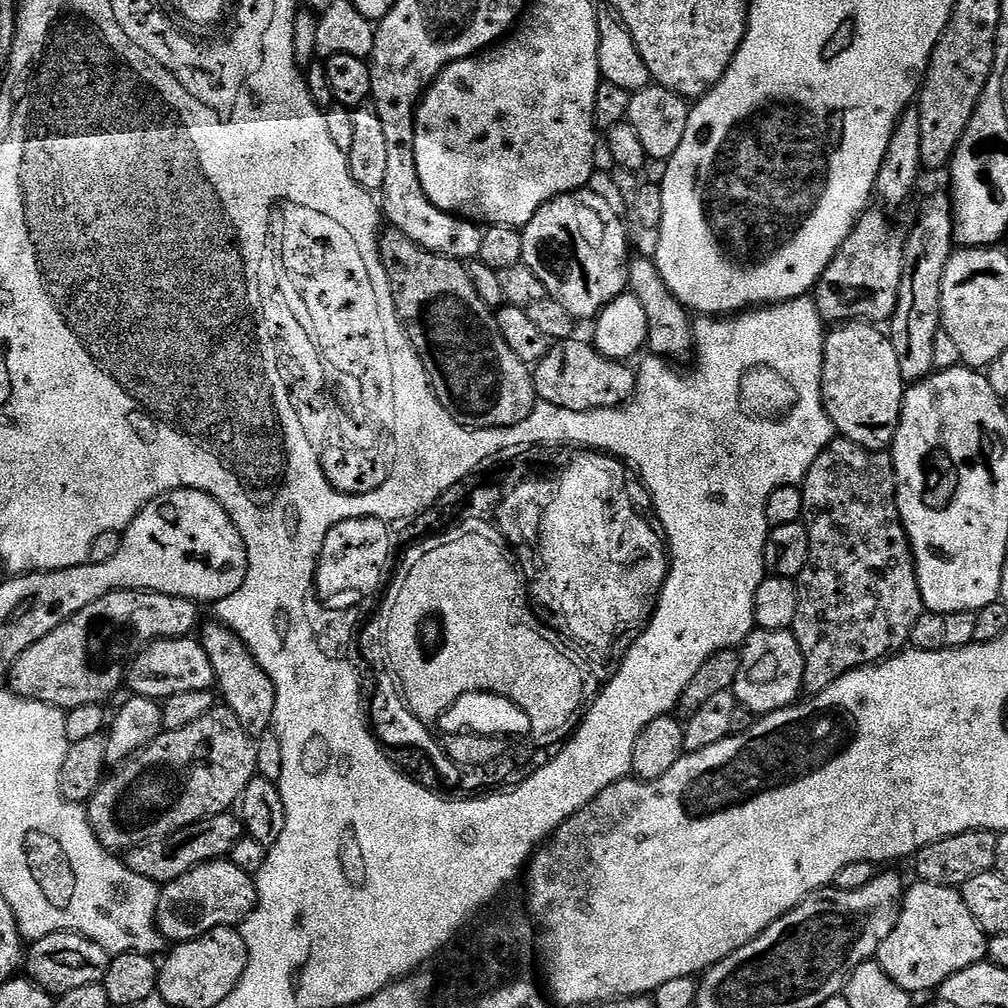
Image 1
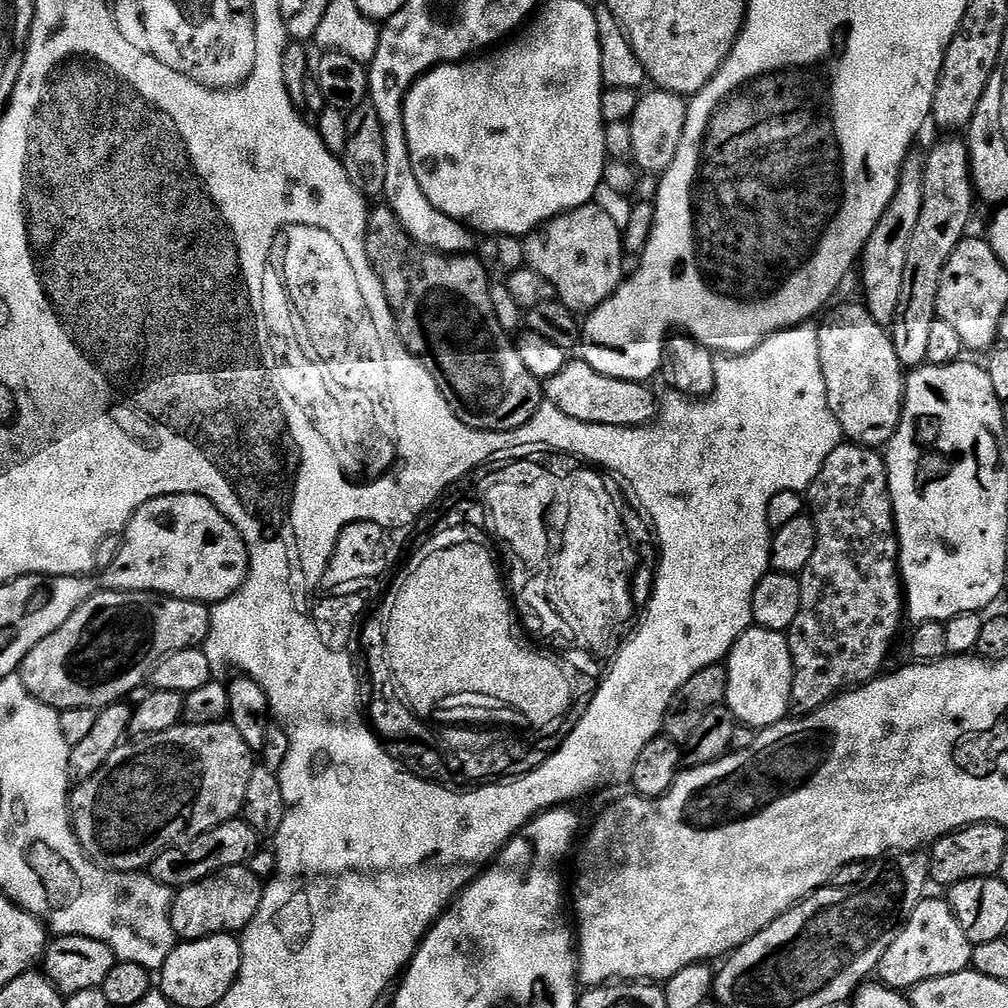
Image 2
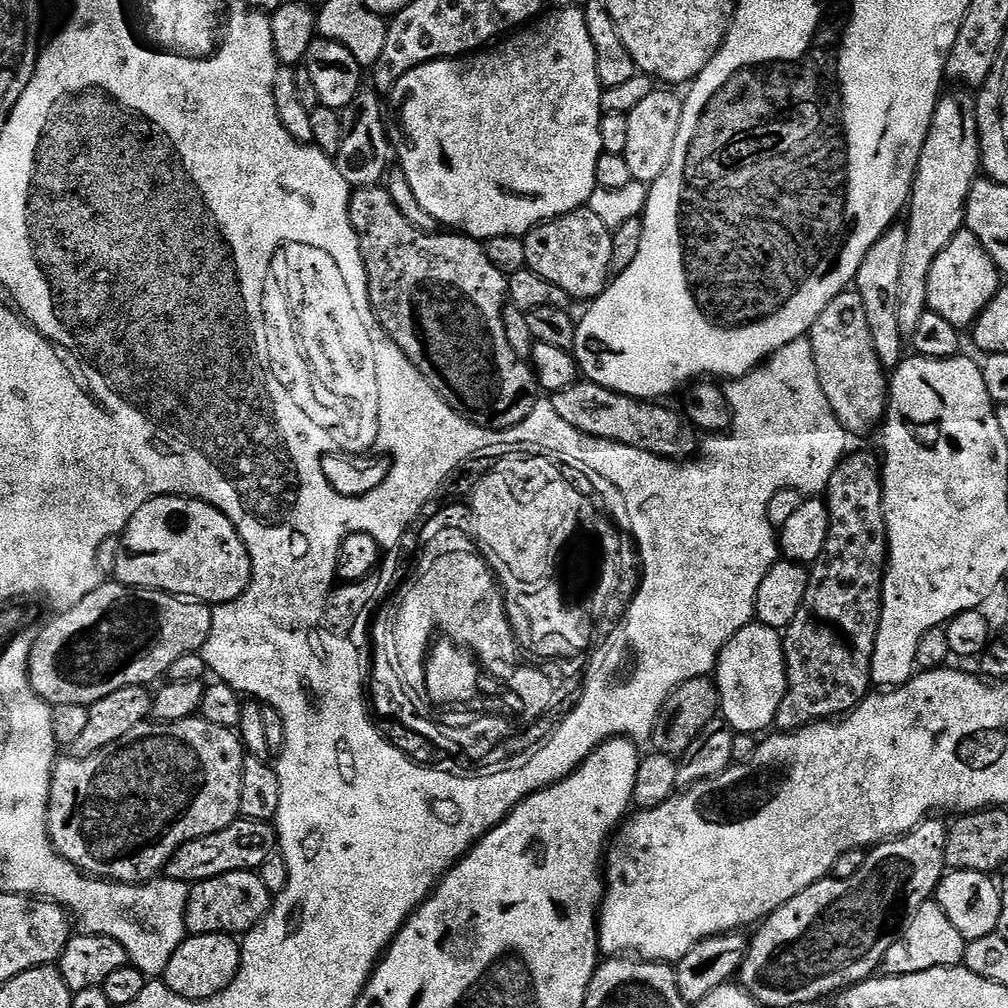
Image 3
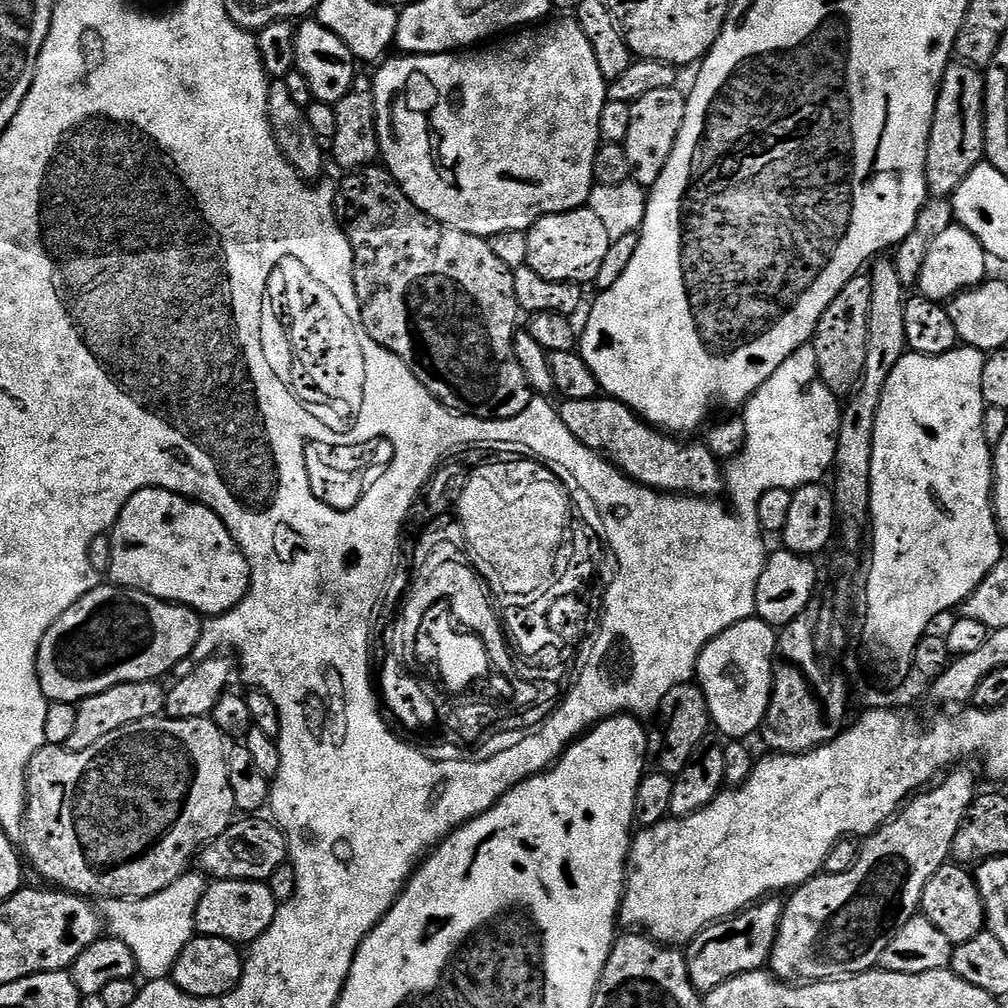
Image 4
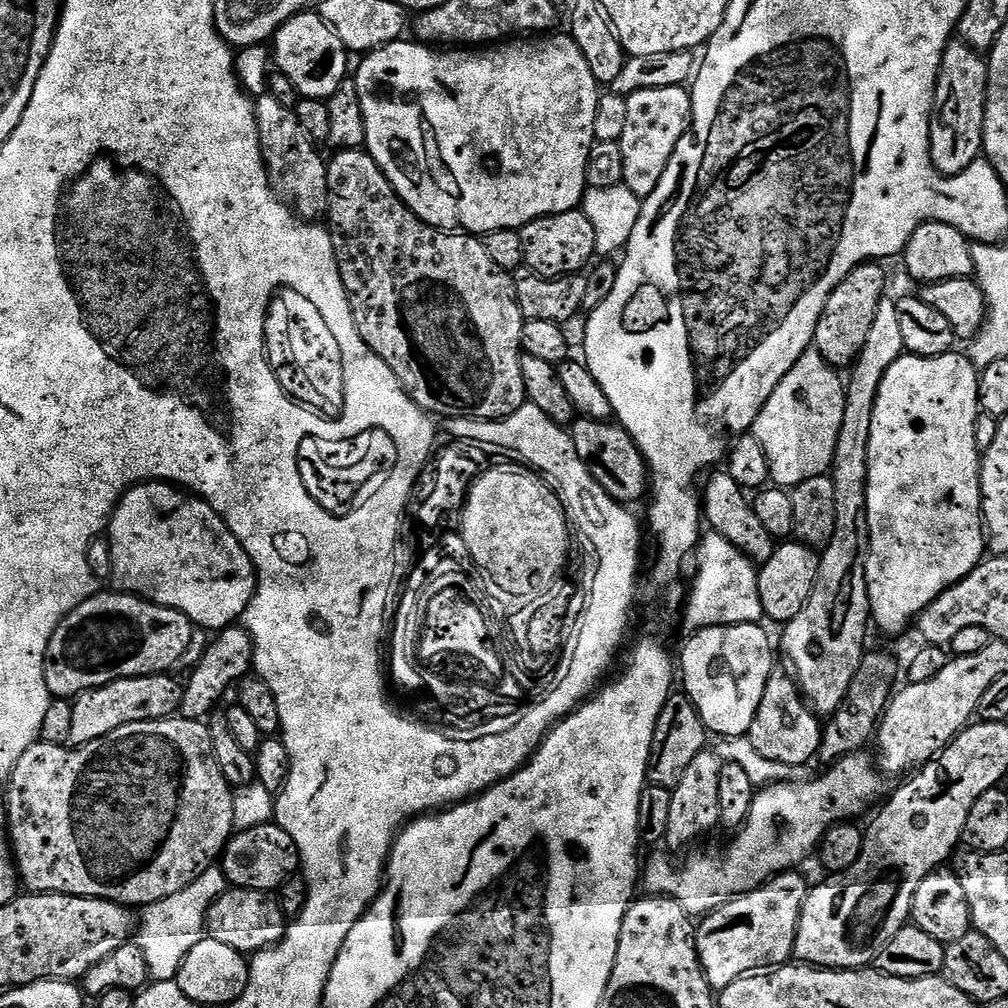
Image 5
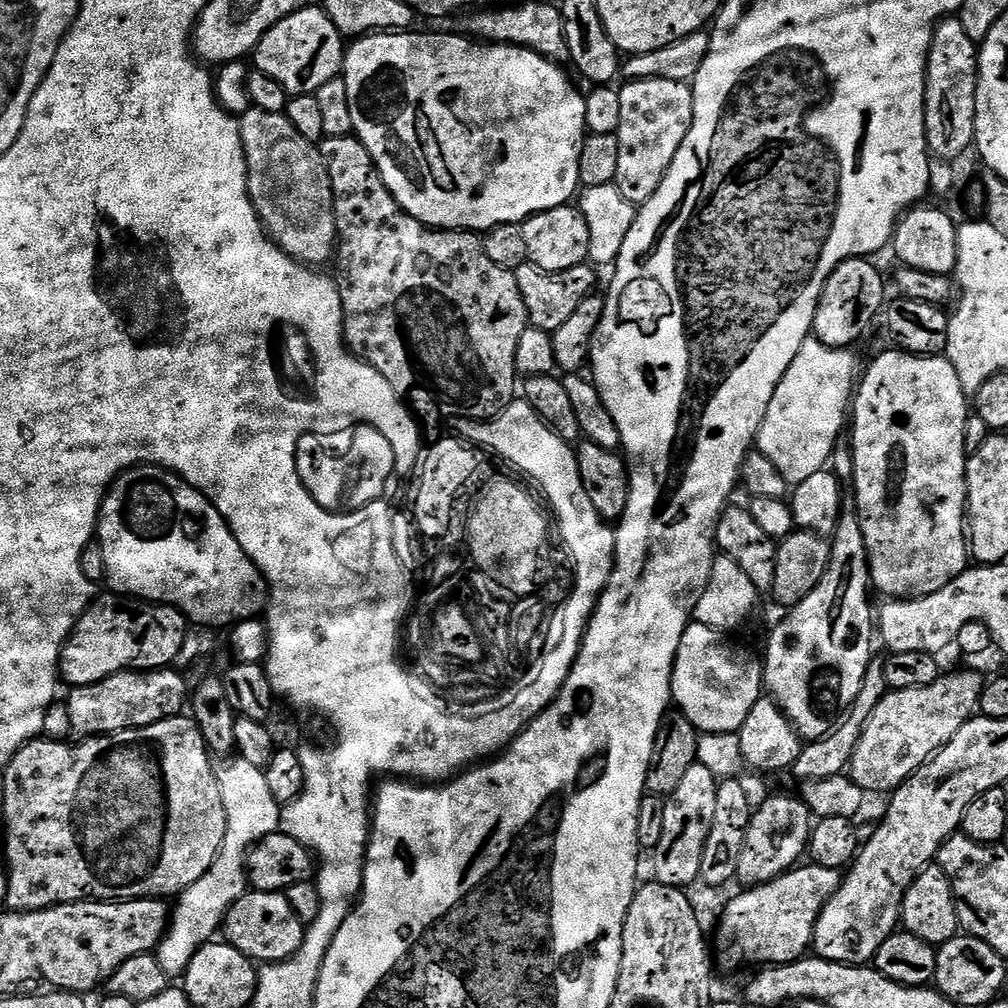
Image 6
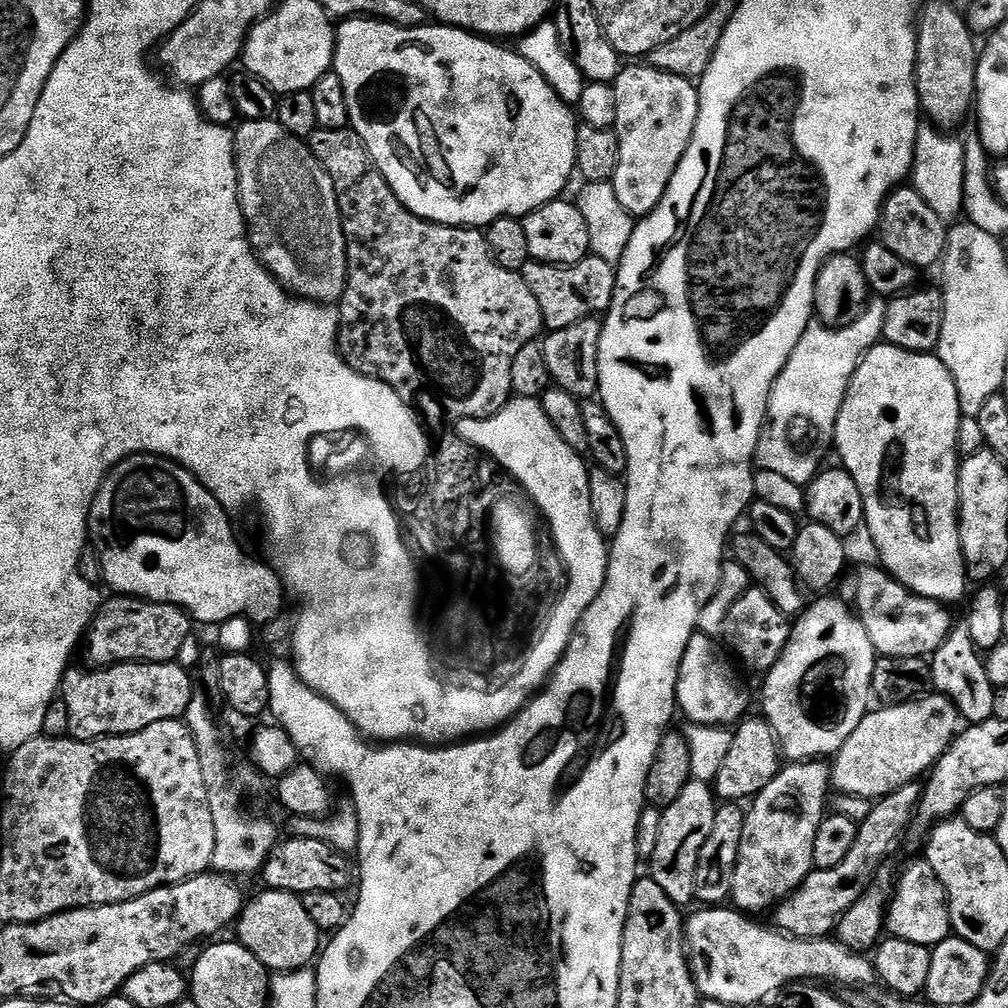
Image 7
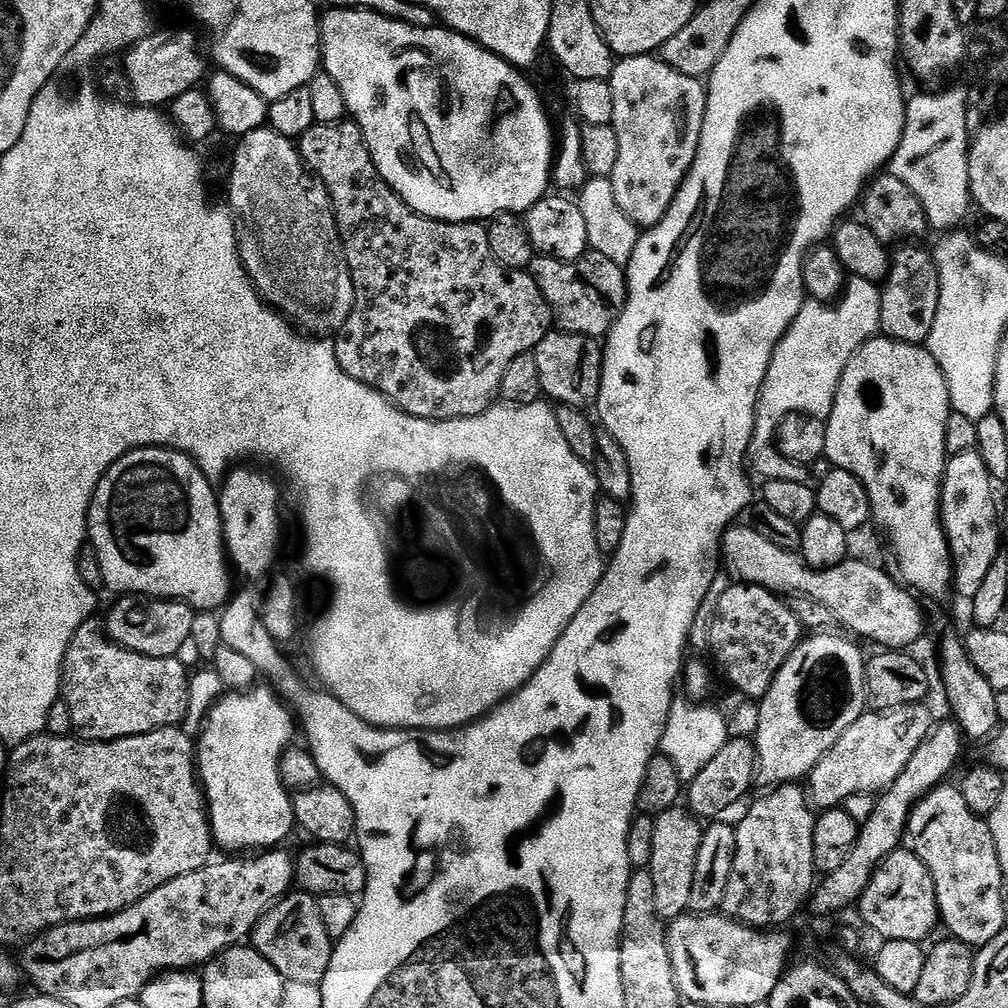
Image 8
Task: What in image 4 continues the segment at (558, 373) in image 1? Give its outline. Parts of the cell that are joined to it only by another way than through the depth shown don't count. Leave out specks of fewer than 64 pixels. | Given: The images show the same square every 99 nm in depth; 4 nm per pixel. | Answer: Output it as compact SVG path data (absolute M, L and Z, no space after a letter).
M604 394L585 400L564 400L561 405L558 411L562 422L566 422L566 430L570 430L582 446L612 461L631 480L665 494L716 498L721 495L719 492L725 491L726 480L722 475L721 461L716 459L707 444L683 444L680 441L683 439L653 428L621 400L613 400Z

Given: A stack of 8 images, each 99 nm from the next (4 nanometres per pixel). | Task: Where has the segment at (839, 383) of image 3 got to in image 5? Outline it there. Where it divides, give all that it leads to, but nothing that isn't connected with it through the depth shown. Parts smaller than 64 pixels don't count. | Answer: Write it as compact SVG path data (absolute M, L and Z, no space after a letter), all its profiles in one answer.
M879 263L860 264L847 278L828 296L826 306L822 310L822 318L818 318L816 327L815 351L819 352L826 363L837 370L847 369L855 364L860 356L862 346L866 346L866 337L870 334L870 325L874 322L874 314L878 314L880 301L885 299L884 272Z

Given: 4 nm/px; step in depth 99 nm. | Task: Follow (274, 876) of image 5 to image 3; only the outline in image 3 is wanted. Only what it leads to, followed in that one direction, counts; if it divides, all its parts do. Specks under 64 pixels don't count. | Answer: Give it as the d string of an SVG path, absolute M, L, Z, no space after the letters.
M237 818L230 826L226 826L226 830L218 830L178 846L178 850L174 850L172 857L164 863L163 875L189 886L200 884L227 872L259 870L262 862L266 862L266 858L270 858L277 848L276 829L269 821Z

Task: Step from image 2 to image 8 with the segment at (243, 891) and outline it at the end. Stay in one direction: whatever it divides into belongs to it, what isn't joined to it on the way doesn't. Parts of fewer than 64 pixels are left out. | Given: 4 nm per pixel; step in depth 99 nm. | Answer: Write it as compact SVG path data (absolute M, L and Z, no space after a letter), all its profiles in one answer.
M293 891L278 901L267 914L256 924L256 929L250 937L251 947L257 948L282 974L287 983L306 982L307 984L321 984L326 970L330 966L334 941L330 934L326 934L326 925L322 923L320 901L310 892Z

